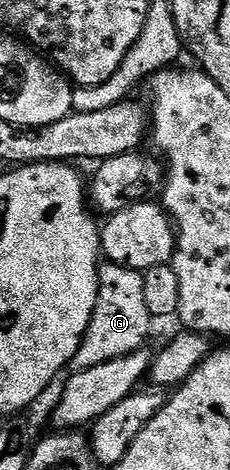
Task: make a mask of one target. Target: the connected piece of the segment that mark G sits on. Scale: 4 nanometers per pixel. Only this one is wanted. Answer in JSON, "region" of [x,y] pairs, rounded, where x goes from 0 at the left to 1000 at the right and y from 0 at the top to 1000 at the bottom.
{"region":[[[452,553],[430,568],[422,653],[404,653],[396,685],[352,721],[352,738],[335,738],[335,755],[317,755],[304,791],[348,794],[387,781],[422,781],[435,772],[474,772],[474,764],[539,760],[626,740],[643,732],[639,715],[657,709],[657,691],[665,679],[648,670],[648,653],[630,653],[617,579]]]}

